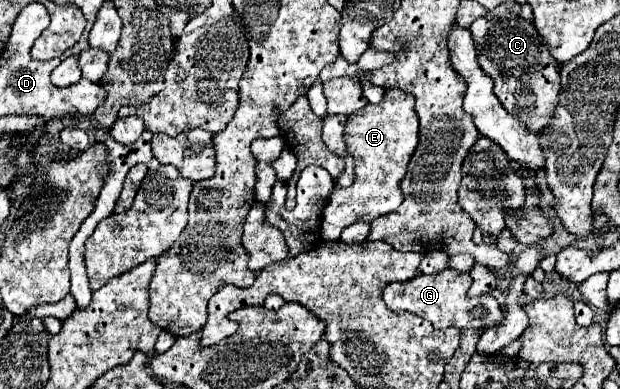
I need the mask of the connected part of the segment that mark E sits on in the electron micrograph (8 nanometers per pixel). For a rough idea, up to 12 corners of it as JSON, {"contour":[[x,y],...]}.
{"contour":[[388,89],[348,117],[356,179],[334,189],[322,239],[404,201],[414,97]]}

